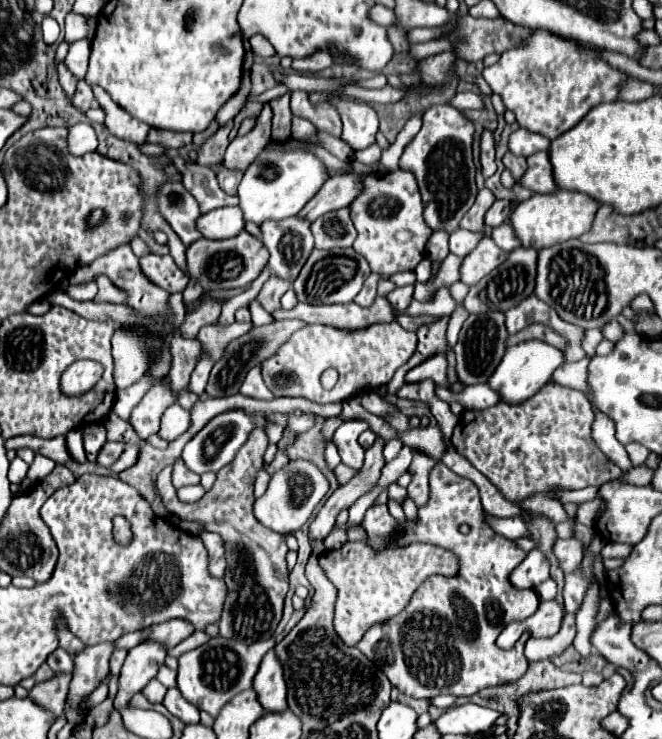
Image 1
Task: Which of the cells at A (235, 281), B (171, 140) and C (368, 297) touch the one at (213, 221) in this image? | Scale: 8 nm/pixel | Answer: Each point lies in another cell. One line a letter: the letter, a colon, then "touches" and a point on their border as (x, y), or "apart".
A: touches (222, 238)
B: apart
C: apart

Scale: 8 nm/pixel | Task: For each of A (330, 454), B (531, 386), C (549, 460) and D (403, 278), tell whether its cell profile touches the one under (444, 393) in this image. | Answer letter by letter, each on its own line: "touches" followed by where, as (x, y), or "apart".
A: apart
B: touches (494, 390)
C: touches (484, 408)
D: apart

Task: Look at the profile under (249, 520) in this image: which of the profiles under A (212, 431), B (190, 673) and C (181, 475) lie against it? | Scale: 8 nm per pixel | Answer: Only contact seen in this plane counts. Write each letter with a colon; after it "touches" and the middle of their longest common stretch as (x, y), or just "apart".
A: touches (240, 448)
B: touches (243, 641)
C: touches (171, 478)

